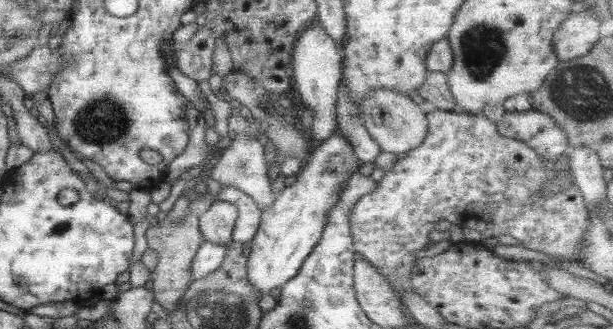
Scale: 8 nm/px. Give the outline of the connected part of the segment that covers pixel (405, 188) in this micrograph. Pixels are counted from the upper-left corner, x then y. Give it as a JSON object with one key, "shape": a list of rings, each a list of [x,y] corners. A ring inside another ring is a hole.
{"shape":[[[436,109],[433,112],[426,114],[426,116],[428,119],[428,132],[425,140],[423,140],[421,145],[417,148],[409,151],[407,157],[397,160],[383,178],[380,181],[377,181],[376,190],[370,191],[367,195],[362,195],[352,207],[352,211],[349,214],[350,232],[356,253],[363,255],[364,260],[372,263],[372,266],[376,267],[376,270],[390,281],[389,285],[391,285],[391,289],[393,289],[397,298],[399,298],[399,293],[411,289],[410,273],[418,259],[417,253],[419,253],[419,251],[423,252],[430,245],[431,240],[429,238],[429,232],[431,229],[434,229],[435,223],[437,223],[439,219],[449,221],[453,227],[459,227],[459,229],[475,228],[477,231],[480,231],[485,238],[497,237],[498,235],[511,235],[511,237],[517,239],[520,245],[527,247],[527,249],[533,249],[533,251],[539,251],[539,253],[553,255],[553,257],[556,257],[558,260],[568,259],[568,261],[580,261],[580,253],[582,252],[582,247],[584,247],[584,237],[590,226],[590,215],[583,196],[577,189],[577,186],[573,184],[572,175],[570,175],[568,161],[569,157],[571,157],[571,150],[561,155],[559,160],[545,161],[524,142],[510,139],[507,136],[501,136],[498,132],[496,123],[487,119],[482,113],[471,115],[465,112],[453,113]],[[555,176],[565,176],[566,178],[569,178],[570,186],[563,191],[558,191],[558,193],[550,195],[549,199],[543,199],[544,195],[542,195],[540,189],[549,178],[554,178]]]}

